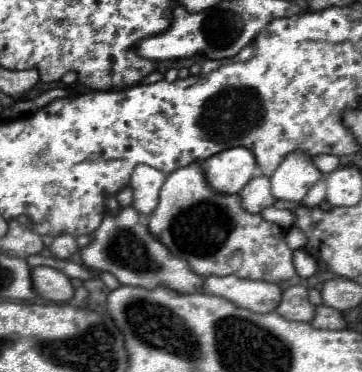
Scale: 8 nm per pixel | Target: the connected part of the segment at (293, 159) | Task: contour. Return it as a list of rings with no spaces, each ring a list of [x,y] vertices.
[[[293,152],[285,156],[271,176],[271,192],[277,200],[301,202],[319,178],[321,172],[313,166],[311,156],[305,152]]]

